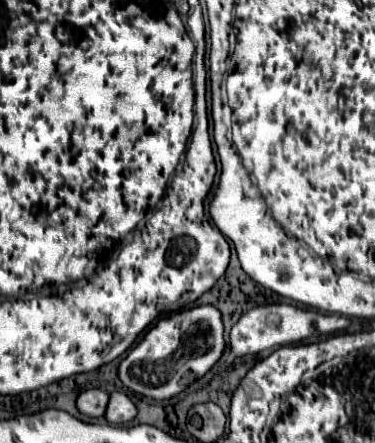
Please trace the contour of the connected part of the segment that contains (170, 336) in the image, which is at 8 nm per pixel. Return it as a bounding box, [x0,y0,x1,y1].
[118,304,226,400]

